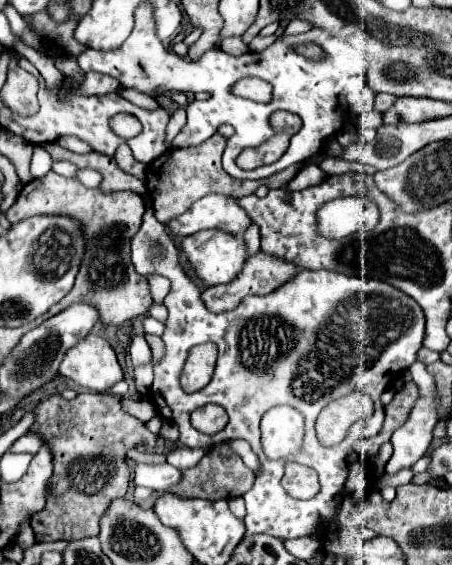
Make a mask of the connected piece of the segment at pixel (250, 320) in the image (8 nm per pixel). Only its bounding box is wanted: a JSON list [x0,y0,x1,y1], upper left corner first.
[130,203,426,539]

